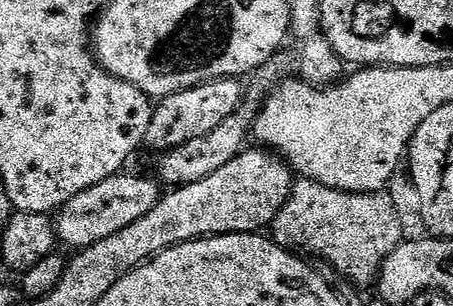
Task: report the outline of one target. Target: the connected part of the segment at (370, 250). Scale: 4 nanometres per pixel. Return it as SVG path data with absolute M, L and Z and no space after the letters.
M302 179L299 182L299 185L297 182L291 188L290 196L278 210L278 216L275 217L272 226L273 240L287 247L306 244L308 248L315 249L332 268L339 269L351 282L373 282L387 254L404 240L402 225L398 222L398 213L394 210L393 203L382 197L386 195L378 191L346 192L343 189L322 185L319 181Z

